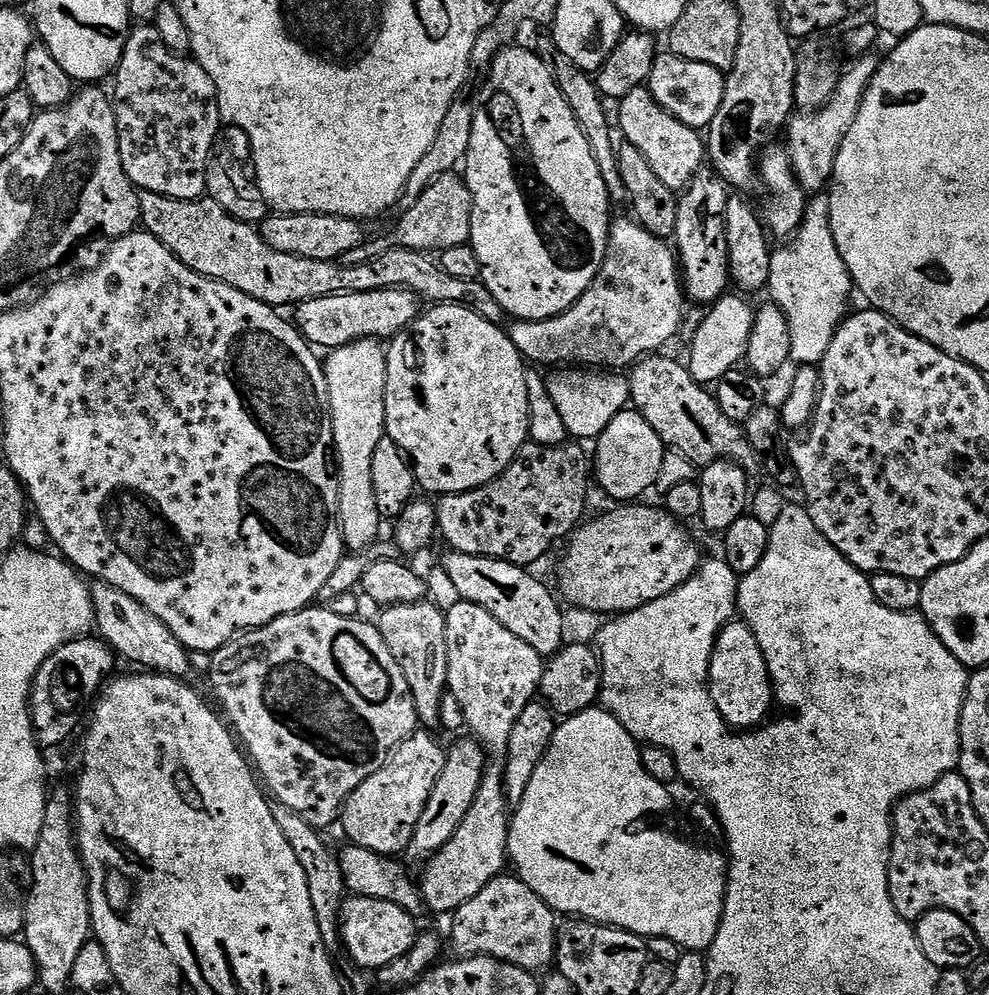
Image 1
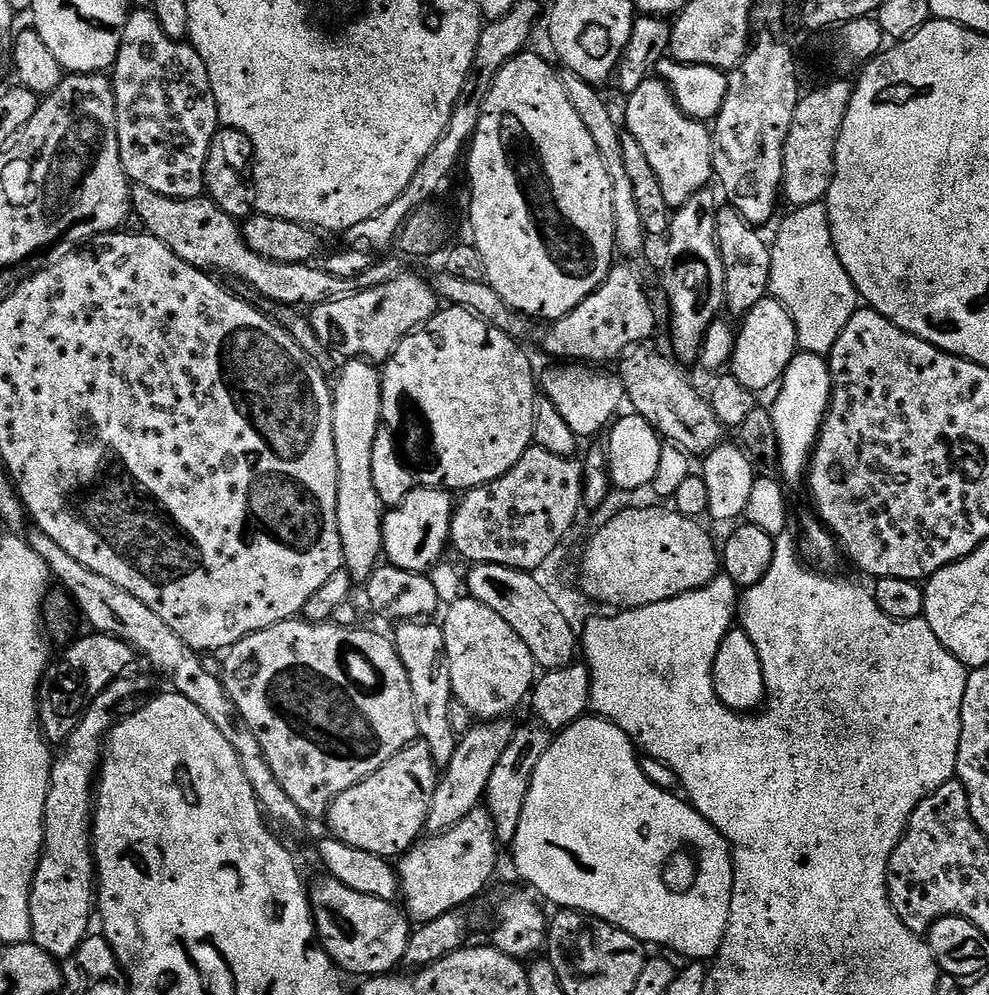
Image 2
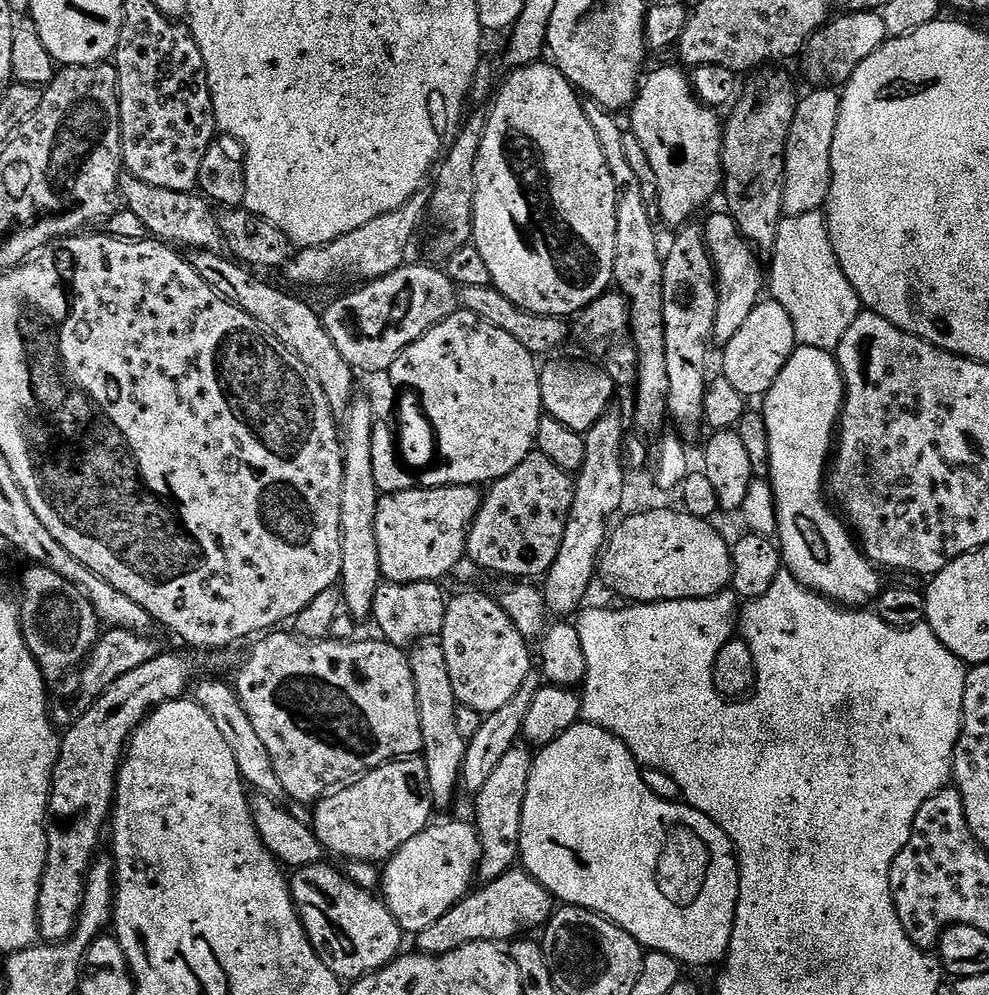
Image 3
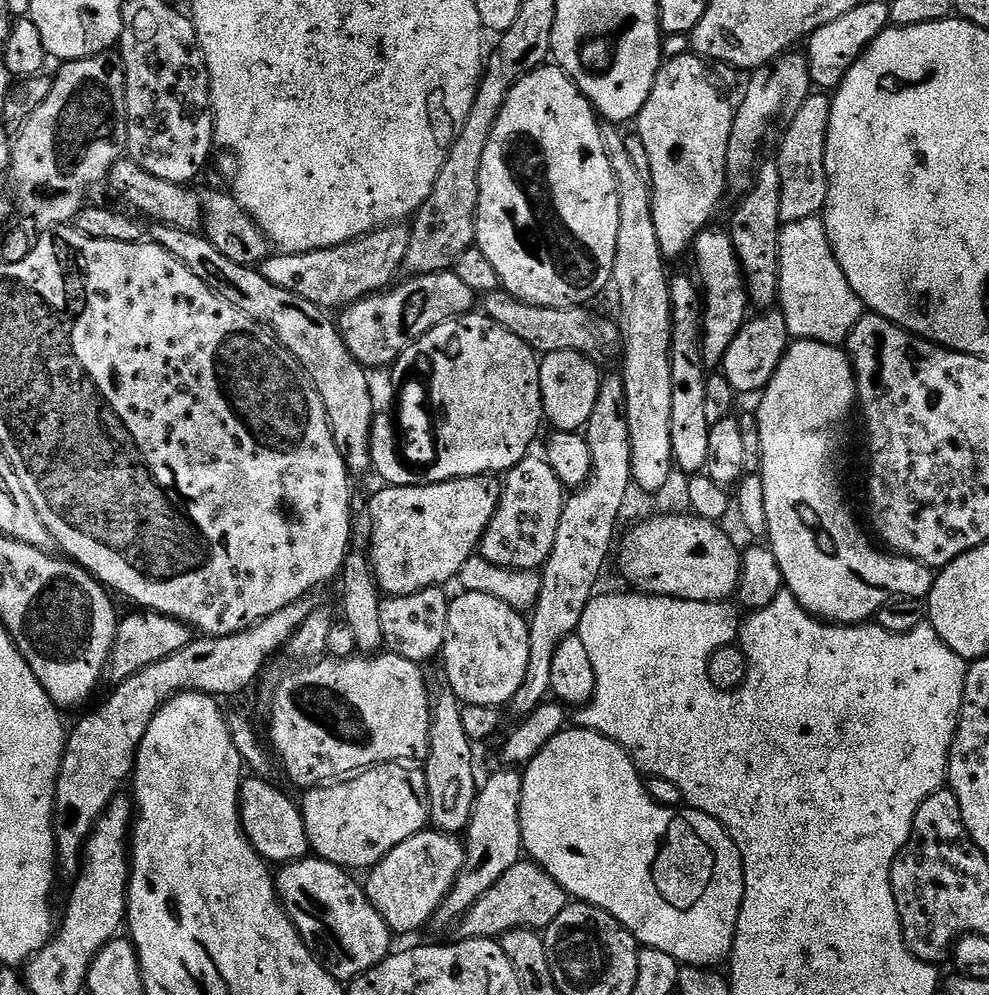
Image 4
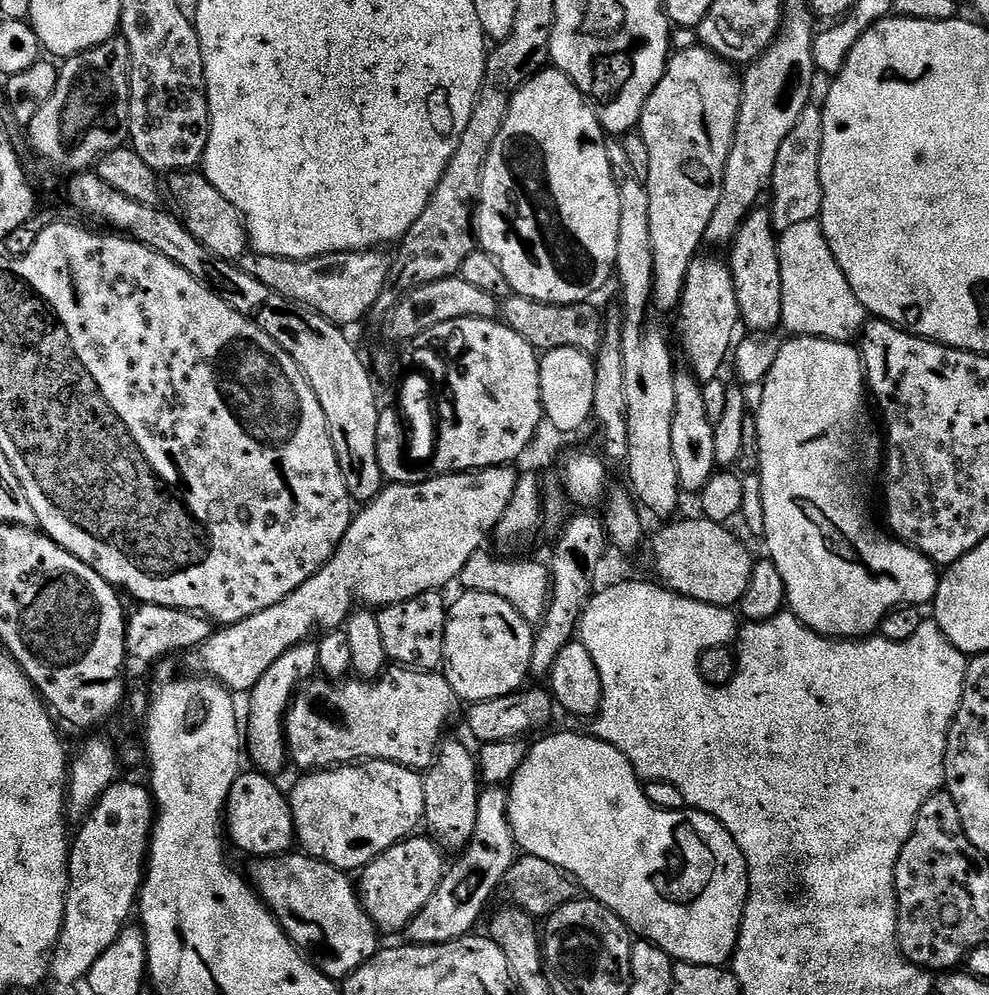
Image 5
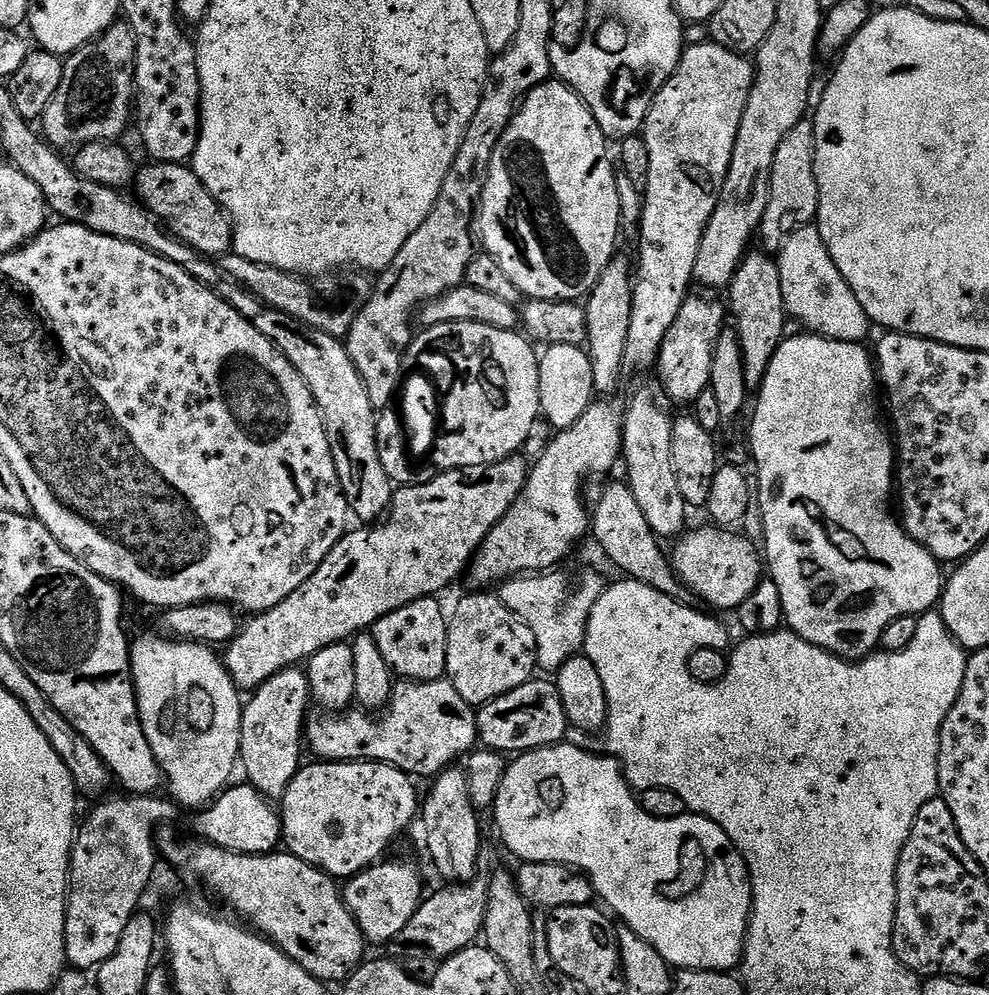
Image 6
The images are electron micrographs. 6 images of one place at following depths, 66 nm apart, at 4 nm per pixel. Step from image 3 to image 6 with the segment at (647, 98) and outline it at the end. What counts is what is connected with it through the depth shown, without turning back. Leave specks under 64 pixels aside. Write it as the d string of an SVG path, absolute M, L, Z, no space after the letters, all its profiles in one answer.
M707 42L708 44L692 44L689 43L684 49L682 58L678 62L678 66L674 70L674 74L664 83L658 90L658 94L654 98L654 102L648 111L648 117L644 120L642 129L642 137L650 154L650 166L648 174L648 182L646 187L646 195L643 197L644 214L640 218L640 227L638 235L640 235L640 264L635 269L634 287L632 290L632 313L630 314L630 334L626 334L626 350L624 351L625 361L629 365L632 364L636 368L651 369L656 361L660 359L660 347L662 346L662 338L666 338L666 330L670 330L670 326L674 326L674 318L678 318L678 310L682 310L684 299L690 295L690 289L694 284L694 266L698 258L698 246L702 242L702 234L706 230L706 226L710 222L710 214L714 214L714 206L718 206L718 198L722 186L726 182L726 174L730 170L730 158L734 154L734 142L738 138L738 126L742 126L742 114L746 110L746 102L750 98L750 90L752 83L756 81L756 69L753 61L747 55L724 48L715 42Z

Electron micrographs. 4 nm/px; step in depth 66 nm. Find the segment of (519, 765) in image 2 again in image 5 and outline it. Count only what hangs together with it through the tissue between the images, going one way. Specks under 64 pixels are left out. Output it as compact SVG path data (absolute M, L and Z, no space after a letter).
M488 786L478 798L478 822L474 822L474 838L464 851L459 853L456 865L444 873L442 882L430 902L418 910L418 914L408 923L406 940L409 944L448 944L469 935L480 920L484 907L492 900L492 895L505 883L507 872L516 861L518 849L516 839L510 830L508 817L508 789L504 786Z

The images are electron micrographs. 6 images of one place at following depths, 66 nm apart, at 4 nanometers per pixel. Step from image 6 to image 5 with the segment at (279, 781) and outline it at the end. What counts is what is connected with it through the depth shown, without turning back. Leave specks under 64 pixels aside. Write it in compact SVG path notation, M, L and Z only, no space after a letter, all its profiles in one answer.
M305 642L294 646L294 650L286 650L254 687L248 700L248 728L246 724L246 756L252 759L251 767L257 772L275 774L289 763L288 741L284 739L284 718L288 714L288 705L297 688L307 681L319 669L319 643Z

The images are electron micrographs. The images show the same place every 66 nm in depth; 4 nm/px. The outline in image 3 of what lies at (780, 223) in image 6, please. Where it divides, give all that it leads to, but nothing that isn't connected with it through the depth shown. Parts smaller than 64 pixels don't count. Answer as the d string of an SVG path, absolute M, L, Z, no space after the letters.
M813 87L796 101L794 122L786 142L786 178L784 179L784 215L819 212L828 203L832 167L830 150L834 146L834 130L838 130L841 93L835 87Z

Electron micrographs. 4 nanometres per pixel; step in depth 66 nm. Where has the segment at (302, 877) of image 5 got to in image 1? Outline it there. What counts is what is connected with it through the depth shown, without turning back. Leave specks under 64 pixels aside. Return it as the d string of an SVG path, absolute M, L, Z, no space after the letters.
M353 895L351 898L343 901L344 909L338 912L338 936L342 941L343 947L346 949L347 955L353 964L361 970L379 970L390 962L394 962L396 958L402 957L407 951L414 946L418 935L418 920L411 916L401 906L395 905L394 902L375 900L370 897L362 897Z

